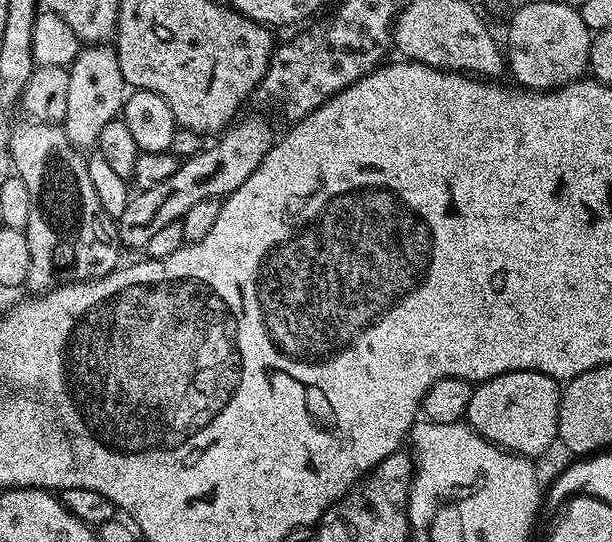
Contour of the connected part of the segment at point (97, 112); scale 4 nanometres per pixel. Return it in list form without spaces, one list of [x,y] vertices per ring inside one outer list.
[[[109,44],[82,45],[76,60],[67,69],[67,112],[63,123],[65,135],[75,147],[96,147],[99,132],[103,132],[103,128],[125,109],[127,87],[119,68],[116,49]]]

